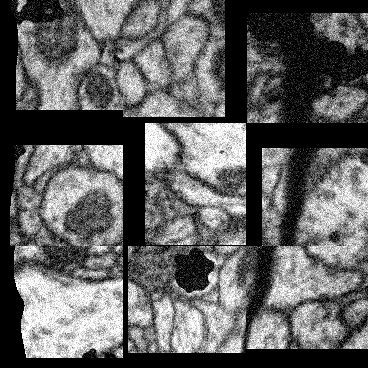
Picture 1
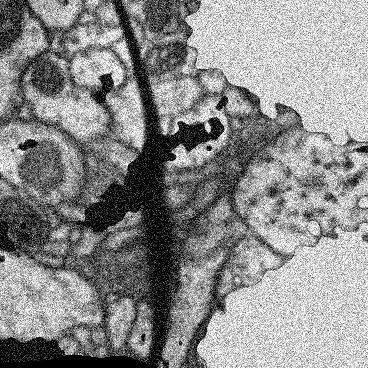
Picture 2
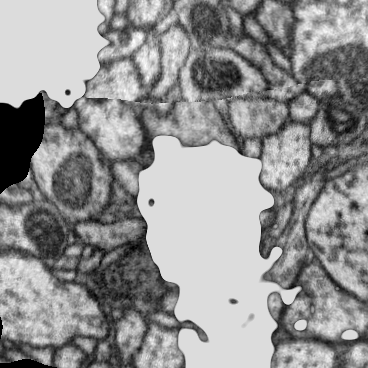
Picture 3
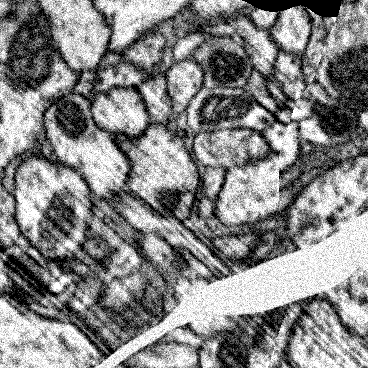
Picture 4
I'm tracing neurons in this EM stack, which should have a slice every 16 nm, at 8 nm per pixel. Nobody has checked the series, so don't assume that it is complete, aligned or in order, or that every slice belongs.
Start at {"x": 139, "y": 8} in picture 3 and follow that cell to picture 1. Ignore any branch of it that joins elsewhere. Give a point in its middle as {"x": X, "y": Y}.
{"x": 142, "y": 20}

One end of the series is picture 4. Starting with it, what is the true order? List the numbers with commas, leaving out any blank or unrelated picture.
4, 1, 2, 3

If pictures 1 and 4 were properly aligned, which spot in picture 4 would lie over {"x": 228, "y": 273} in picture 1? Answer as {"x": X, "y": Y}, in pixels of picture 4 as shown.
{"x": 209, "y": 354}

